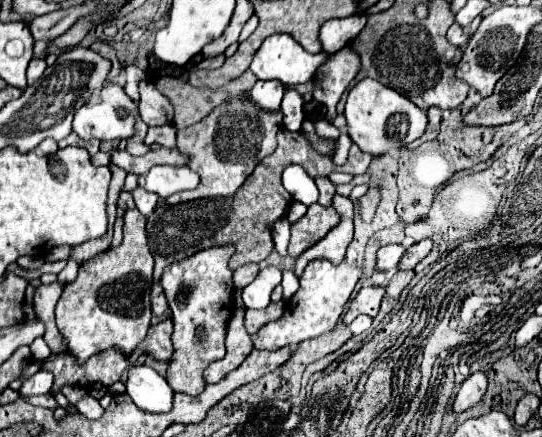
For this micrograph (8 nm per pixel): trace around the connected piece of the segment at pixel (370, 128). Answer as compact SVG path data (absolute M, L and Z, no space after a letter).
M365 78L357 82L347 96L345 104L345 118L347 118L347 134L363 152L371 156L387 154L389 150L403 148L405 144L417 140L427 128L427 114L425 110L417 108L405 96L395 92L393 88L385 88L381 82L373 78Z

